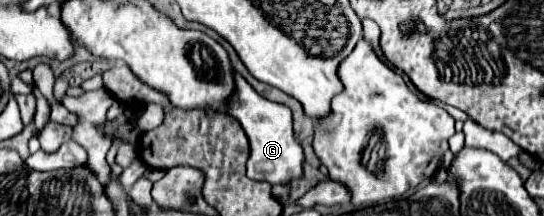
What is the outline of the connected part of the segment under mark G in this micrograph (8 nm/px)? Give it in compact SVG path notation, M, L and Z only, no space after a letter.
M233 73L235 91L227 99L227 113L235 117L251 143L251 157L247 161L247 177L255 181L267 181L271 185L289 183L295 177L303 175L303 149L293 137L291 127L291 109L279 103L271 103L261 97L239 73Z

